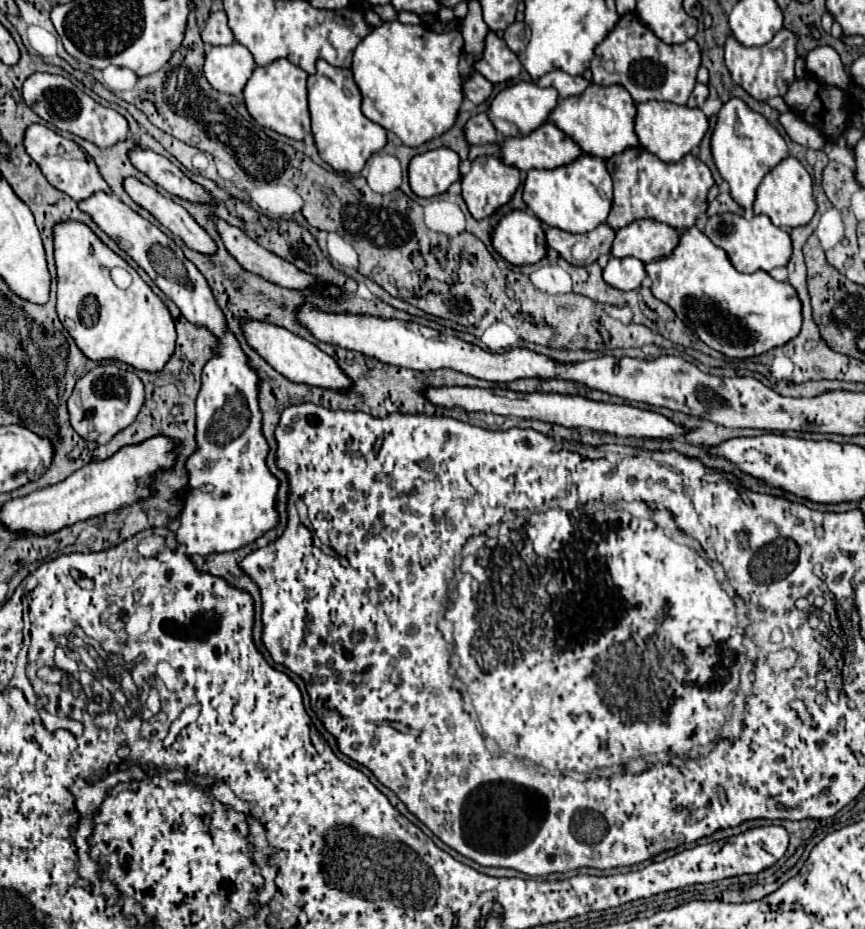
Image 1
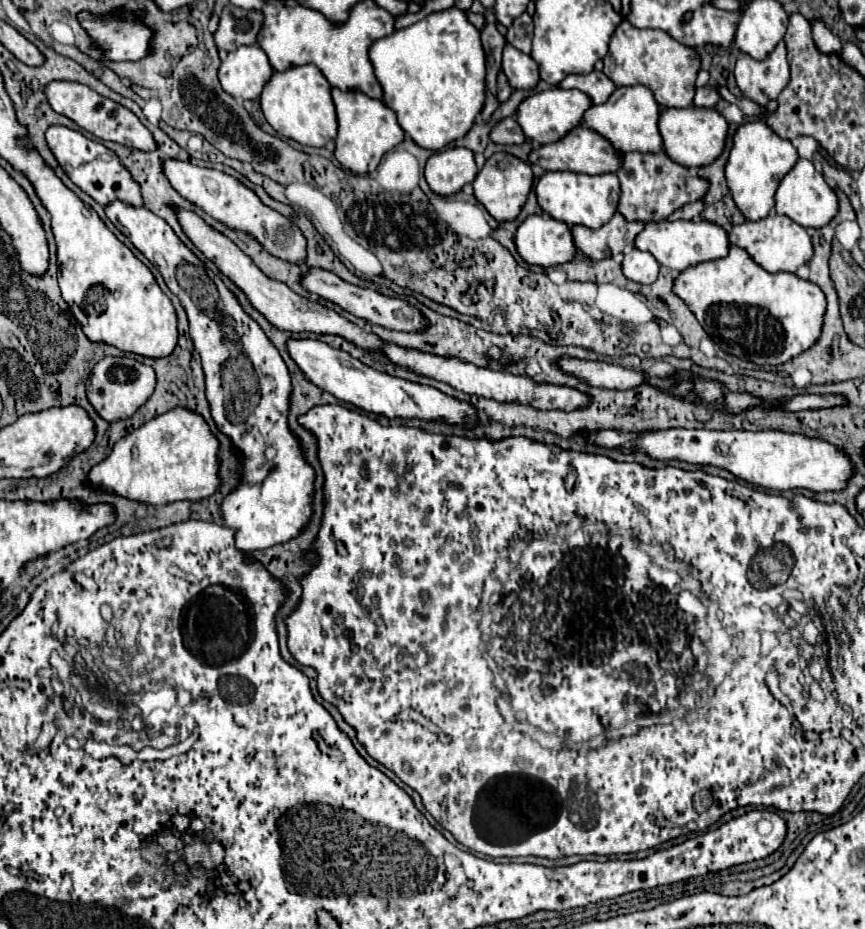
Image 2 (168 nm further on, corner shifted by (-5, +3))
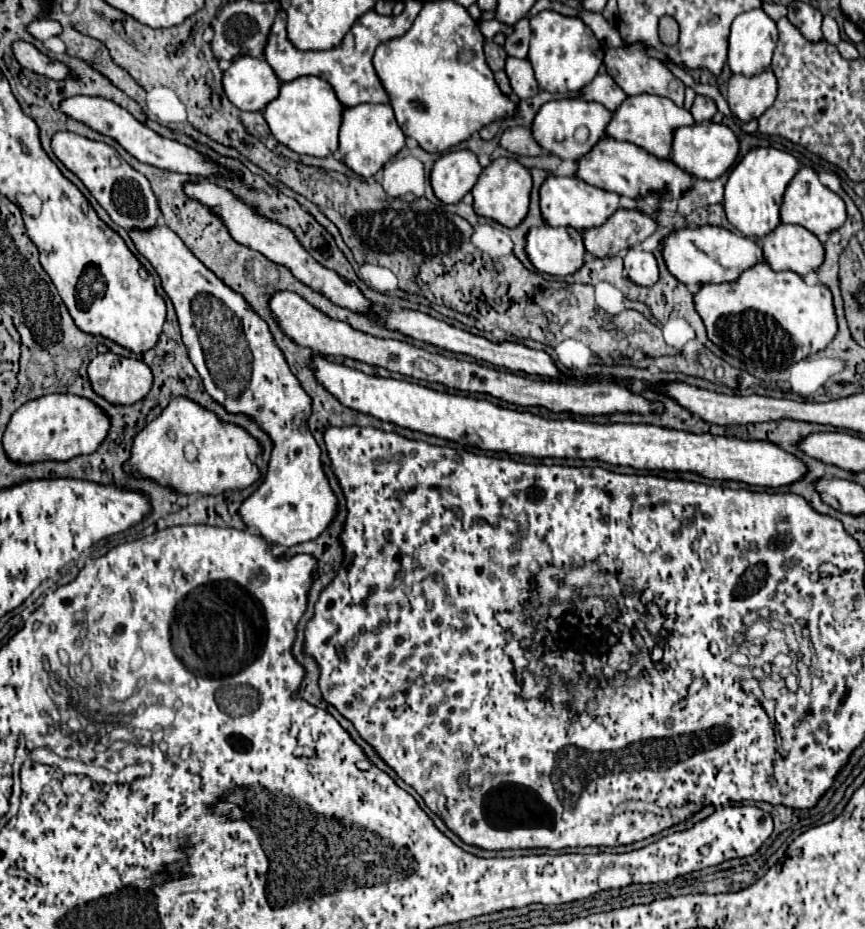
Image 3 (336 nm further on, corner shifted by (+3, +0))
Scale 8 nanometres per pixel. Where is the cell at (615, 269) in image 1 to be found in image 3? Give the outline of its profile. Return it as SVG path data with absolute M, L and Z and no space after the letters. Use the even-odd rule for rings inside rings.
M631 248L625 256L625 270L631 282L639 286L653 286L659 280L657 258L651 252Z

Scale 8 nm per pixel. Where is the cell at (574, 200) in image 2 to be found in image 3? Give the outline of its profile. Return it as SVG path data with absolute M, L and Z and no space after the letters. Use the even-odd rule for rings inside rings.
M549 176L541 190L541 214L549 226L571 226L575 230L589 230L607 222L609 216L619 208L619 194L601 190L583 182L581 178L565 178L565 176Z

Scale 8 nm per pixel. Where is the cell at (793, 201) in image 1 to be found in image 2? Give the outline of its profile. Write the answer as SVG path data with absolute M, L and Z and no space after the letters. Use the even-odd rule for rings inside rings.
M799 159L793 169L779 181L779 187L775 191L775 211L779 215L785 215L799 223L805 229L819 229L827 225L835 213L837 213L837 195L833 189L825 183L823 175L813 167L811 161Z

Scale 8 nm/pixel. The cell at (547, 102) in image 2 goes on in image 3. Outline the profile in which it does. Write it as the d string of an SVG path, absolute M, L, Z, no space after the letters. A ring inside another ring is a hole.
M581 98L575 100L553 100L541 106L541 110L537 112L535 120L533 120L533 136L535 140L541 144L541 148L549 154L555 154L563 160L579 160L585 154L589 154L593 150L593 146L605 138L605 128L611 122L613 112L609 112L603 104L597 102L587 102ZM581 128L587 128L587 140L579 140L577 132Z

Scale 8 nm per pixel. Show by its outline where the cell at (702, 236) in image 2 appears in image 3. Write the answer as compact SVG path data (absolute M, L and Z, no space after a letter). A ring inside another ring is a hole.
M701 226L701 228L683 228L671 234L663 246L663 258L667 268L683 284L697 288L703 284L723 284L735 282L745 270L755 264L763 264L763 250L755 240L737 236L719 226Z

